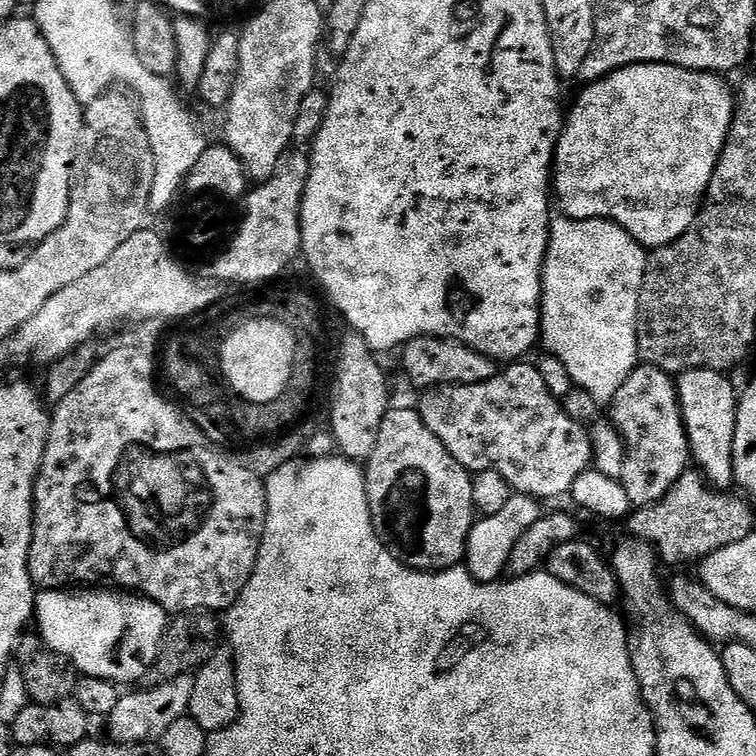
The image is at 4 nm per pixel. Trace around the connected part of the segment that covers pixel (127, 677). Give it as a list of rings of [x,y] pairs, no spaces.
[[[40,590],[34,596],[34,628],[45,646],[63,656],[77,673],[110,680],[117,686],[132,684],[151,673],[156,665],[169,613],[152,600],[120,590]]]

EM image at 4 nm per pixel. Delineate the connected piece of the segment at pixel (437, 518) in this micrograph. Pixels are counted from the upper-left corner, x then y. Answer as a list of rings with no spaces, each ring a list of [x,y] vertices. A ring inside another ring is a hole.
[[[393,407],[384,416],[364,473],[372,525],[382,547],[404,567],[418,572],[435,574],[457,567],[463,561],[464,551],[468,549],[468,536],[472,533],[474,517],[477,515],[472,482],[470,473],[454,459],[446,446],[442,446],[442,442],[438,442],[415,407]]]

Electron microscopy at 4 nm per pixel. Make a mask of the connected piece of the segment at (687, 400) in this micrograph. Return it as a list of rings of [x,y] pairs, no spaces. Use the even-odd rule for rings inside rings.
[[[696,368],[681,373],[676,380],[691,459],[704,479],[717,490],[731,489],[736,478],[732,454],[734,428],[737,426],[738,390],[728,378],[725,373]]]

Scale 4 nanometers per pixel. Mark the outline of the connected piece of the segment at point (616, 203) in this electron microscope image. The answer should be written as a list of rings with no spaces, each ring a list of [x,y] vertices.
[[[636,64],[620,68],[609,73],[604,79],[589,83],[576,105],[567,109],[566,119],[562,124],[560,140],[556,144],[556,159],[554,161],[554,196],[560,199],[559,211],[571,220],[609,220],[612,224],[622,226],[646,250],[667,248],[674,244],[680,236],[685,236],[688,227],[700,213],[700,206],[708,194],[708,187],[714,178],[714,170],[718,166],[721,154],[728,141],[732,129],[732,117],[736,115],[736,100],[734,92],[728,89],[727,79],[723,75],[713,75],[710,72],[694,72],[668,64]]]

